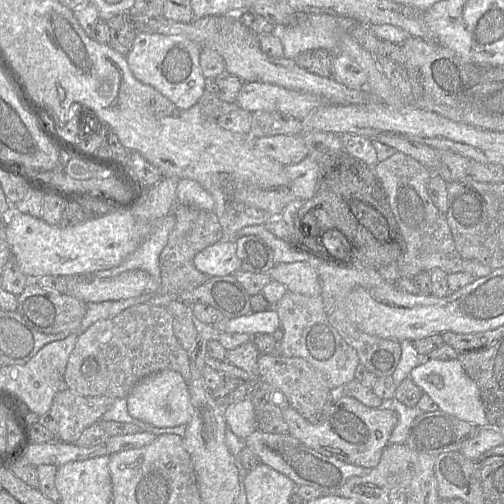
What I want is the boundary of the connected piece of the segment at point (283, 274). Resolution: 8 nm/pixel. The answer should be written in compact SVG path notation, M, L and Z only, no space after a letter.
M309 262L276 263L268 273L288 291L310 297L317 297L322 292L317 269Z

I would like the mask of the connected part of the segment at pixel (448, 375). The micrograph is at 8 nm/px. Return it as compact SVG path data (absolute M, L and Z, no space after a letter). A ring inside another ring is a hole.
M457 358L446 361L426 359L423 364L411 370L409 377L421 388L423 393L429 395L437 404L438 409L477 427L484 427L489 424L480 397L480 390Z

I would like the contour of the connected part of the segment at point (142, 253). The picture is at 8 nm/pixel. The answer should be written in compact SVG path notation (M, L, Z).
M169 213L152 222L151 232L123 262L113 268L96 271L91 275L98 278L115 277L130 270L144 270L161 283L159 267L160 254L167 244L169 234L175 225L175 217Z

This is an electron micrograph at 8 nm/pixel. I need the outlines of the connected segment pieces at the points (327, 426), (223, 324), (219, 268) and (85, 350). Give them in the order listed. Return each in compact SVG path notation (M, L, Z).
M340 389L332 390L316 423L308 421L286 404L283 404L282 414L288 424L289 434L304 445L324 455L370 469L379 463L382 452L389 444L389 437L398 422L397 412L385 407L385 402L378 408L371 408L353 397L343 396Z
M273 307L263 312L250 312L237 318L224 319L213 325L219 332L246 333L251 336L257 333L272 334L280 327L280 319Z
M223 238L198 252L193 259L193 264L208 277L234 274L241 267L236 249L235 239Z
M142 303L131 306L114 317L96 321L77 337L63 376L66 387L82 396L106 396L119 399L127 397L141 379L161 370L177 371L188 383L189 353L174 335L174 319L166 307Z

